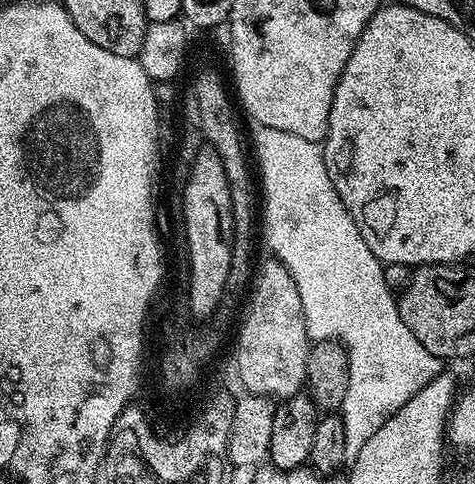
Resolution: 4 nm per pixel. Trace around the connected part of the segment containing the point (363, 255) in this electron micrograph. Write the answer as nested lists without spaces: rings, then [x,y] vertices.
[[[257,126],[252,129],[253,132],[253,146],[251,142],[251,148],[254,152],[257,151],[257,164],[261,167],[261,178],[259,174],[259,188],[260,191],[263,193],[265,191],[265,240],[269,243],[269,248],[274,257],[280,260],[283,266],[287,268],[290,272],[291,278],[295,280],[295,286],[298,287],[299,290],[299,297],[300,301],[303,304],[303,314],[306,318],[306,332],[309,335],[310,341],[313,342],[320,342],[323,340],[335,340],[338,344],[341,345],[342,348],[345,349],[345,353],[349,356],[349,389],[347,390],[347,394],[343,398],[343,402],[341,403],[341,407],[339,409],[339,415],[343,422],[343,434],[347,434],[347,450],[345,451],[345,458],[346,461],[352,462],[356,455],[359,454],[359,450],[362,449],[363,444],[367,442],[371,434],[374,434],[375,430],[379,428],[383,424],[383,422],[387,422],[389,418],[401,406],[406,405],[411,398],[414,398],[415,394],[419,392],[419,390],[423,389],[423,387],[427,386],[432,379],[436,378],[443,371],[443,361],[441,361],[435,354],[431,354],[431,350],[426,350],[423,347],[423,342],[419,342],[419,338],[415,338],[415,334],[411,334],[411,330],[407,330],[407,322],[403,322],[403,318],[401,317],[401,311],[397,309],[397,301],[395,299],[395,292],[394,289],[391,289],[387,286],[387,282],[385,281],[385,269],[380,260],[377,259],[375,254],[371,254],[371,246],[367,246],[367,242],[363,238],[363,234],[359,230],[359,226],[355,226],[355,218],[351,218],[351,214],[347,210],[347,206],[343,206],[343,202],[339,198],[339,194],[335,190],[335,186],[331,182],[331,178],[329,177],[329,171],[327,170],[327,166],[325,165],[325,150],[324,147],[316,140],[308,140],[307,138],[299,138],[299,134],[287,134],[287,130],[275,130],[271,126]]]

